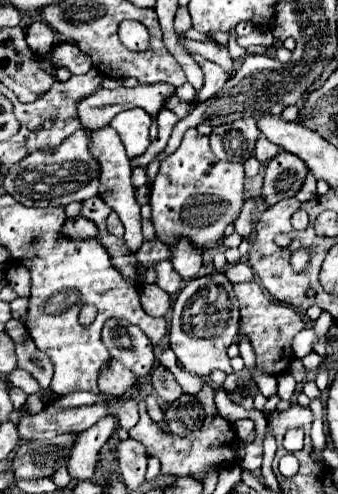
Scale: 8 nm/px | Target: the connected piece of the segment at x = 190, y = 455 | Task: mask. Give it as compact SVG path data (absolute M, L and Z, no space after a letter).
M209 384L203 386L203 390L197 394L197 400L201 402L201 406L207 412L207 420L203 424L203 428L199 432L193 432L185 438L181 436L171 436L165 434L157 428L157 424L149 418L145 401L141 401L138 405L141 418L139 422L129 430L129 436L139 440L149 456L155 456L161 460L161 472L163 474L175 474L175 476L195 476L201 470L205 470L207 466L225 466L225 464L233 464L237 460L237 434L233 430L233 426L221 418L221 416L213 416L215 412L215 400L213 400L213 388Z

